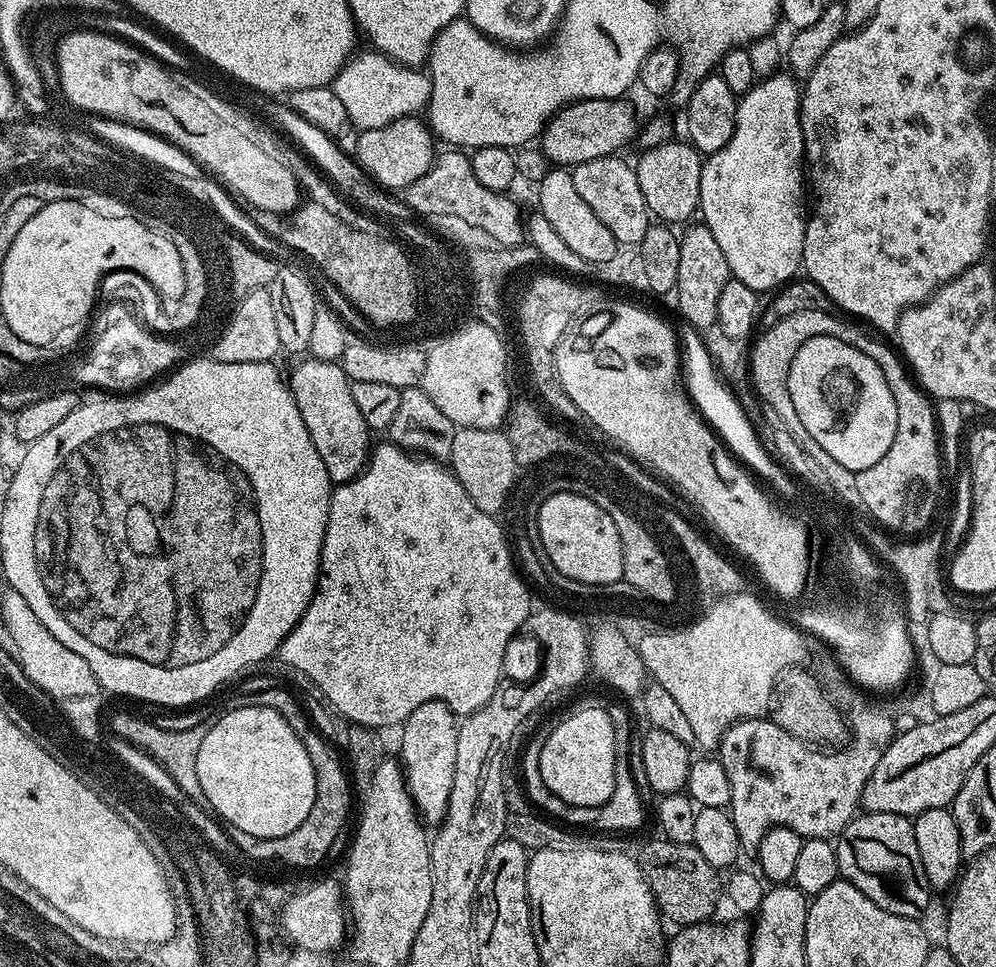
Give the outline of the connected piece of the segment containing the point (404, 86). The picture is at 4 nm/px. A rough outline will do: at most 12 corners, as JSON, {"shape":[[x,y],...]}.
{"shape":[[349,56],[330,85],[364,131],[421,113],[430,75]]}

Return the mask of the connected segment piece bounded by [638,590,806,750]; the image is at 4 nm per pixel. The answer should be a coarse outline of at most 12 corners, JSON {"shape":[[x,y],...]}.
{"shape":[[744,590],[638,640],[704,750],[763,717],[805,637]]}

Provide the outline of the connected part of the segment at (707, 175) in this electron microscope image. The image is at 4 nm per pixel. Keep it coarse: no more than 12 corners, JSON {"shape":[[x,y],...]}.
{"shape":[[763,77],[702,163],[699,215],[757,294],[799,273],[801,85]]}

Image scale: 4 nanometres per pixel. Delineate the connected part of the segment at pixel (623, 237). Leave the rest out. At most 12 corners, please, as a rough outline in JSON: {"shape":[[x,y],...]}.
{"shape":[[623,155],[571,169],[586,206],[617,245],[650,223],[636,169]]}

